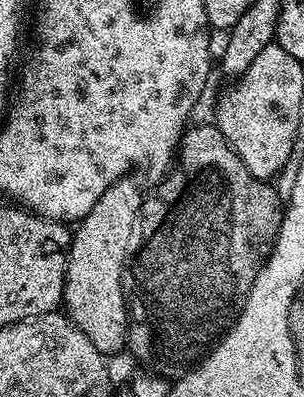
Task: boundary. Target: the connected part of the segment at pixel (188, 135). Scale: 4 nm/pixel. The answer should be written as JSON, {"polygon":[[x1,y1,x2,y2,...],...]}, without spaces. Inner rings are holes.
{"polygon":[[210,124,210,126,194,126,191,125,189,129,183,133,180,139,180,145,176,151,176,161,173,163,172,169,167,173,164,181,157,187,158,195,155,198,150,198,150,196,143,197,142,199,142,212,140,215,140,238,142,234,142,243,137,243,136,253,133,255,132,261,128,266,128,285,125,287,124,293,127,297,126,309,128,311,129,326,126,332,126,340,128,343,128,350,131,350,140,361,141,364,147,371,153,372,157,375,161,375,167,380,177,379,179,376,186,373,188,367,191,364,197,363,199,359,203,357,221,339,222,335,238,321,238,314,242,310,242,304,246,301,246,293,252,288,252,284,256,280,256,276,260,272,260,268,265,264,266,257,272,253,274,250,274,241,276,236,280,232,280,224,282,223,282,216,284,213,284,198,282,198,278,193,280,193,279,187,277,185,271,184,269,181,252,176,252,172,248,172,248,168,244,168,244,160,240,160,240,156,236,156,236,152,228,144,228,140,224,140,224,136,219,132,217,125]]}

